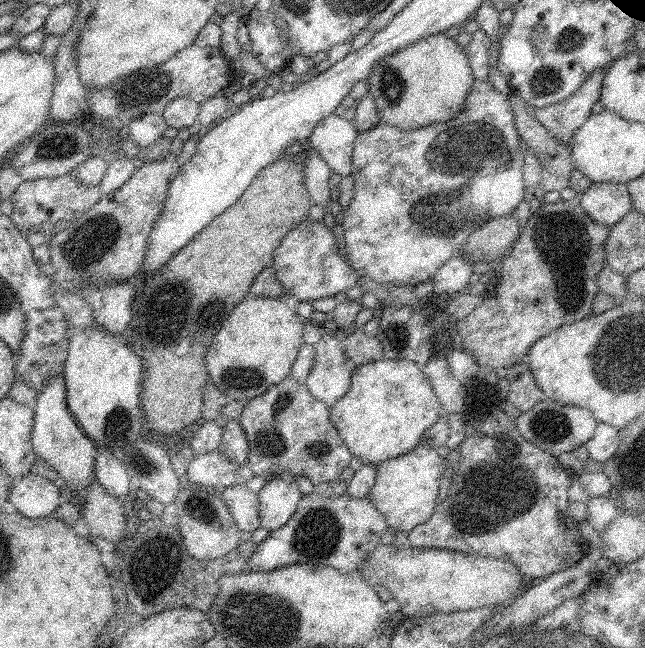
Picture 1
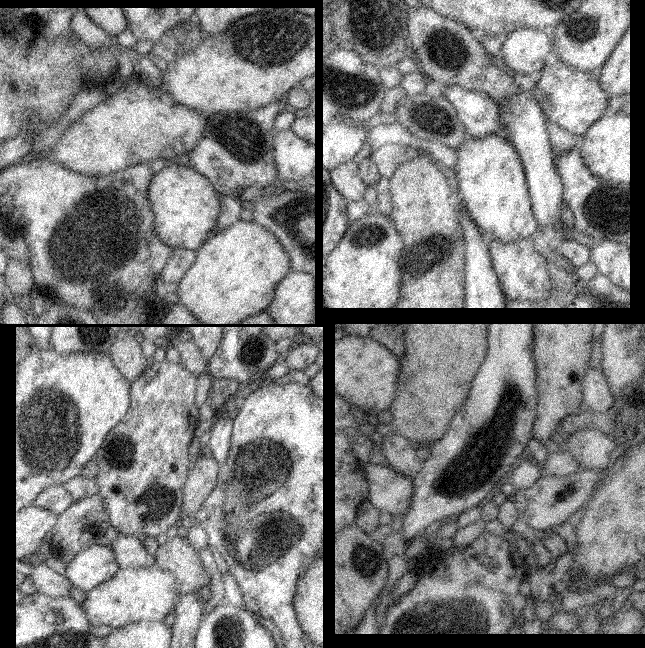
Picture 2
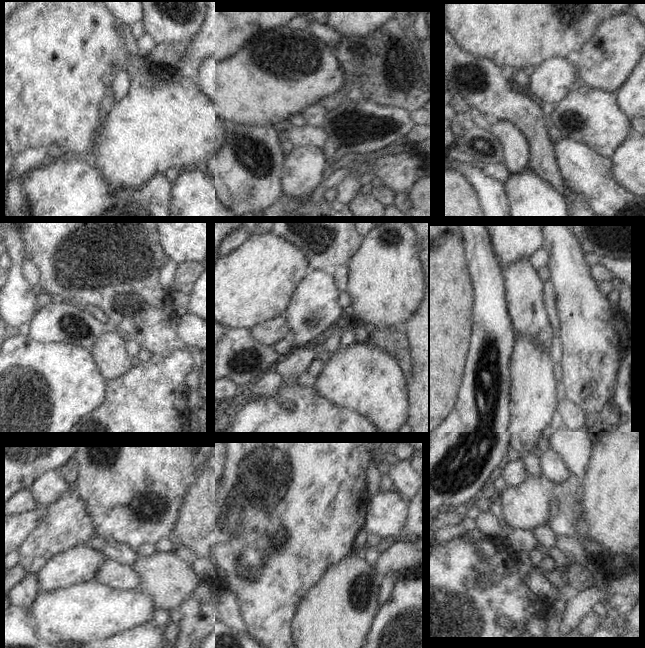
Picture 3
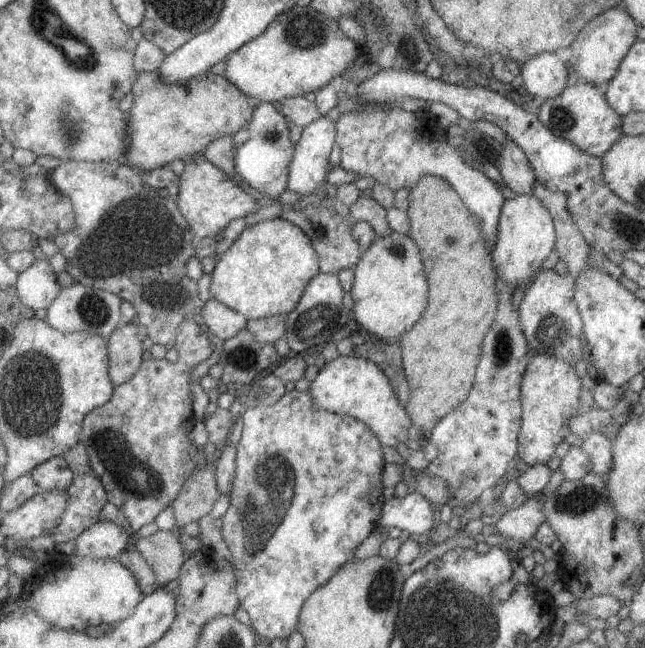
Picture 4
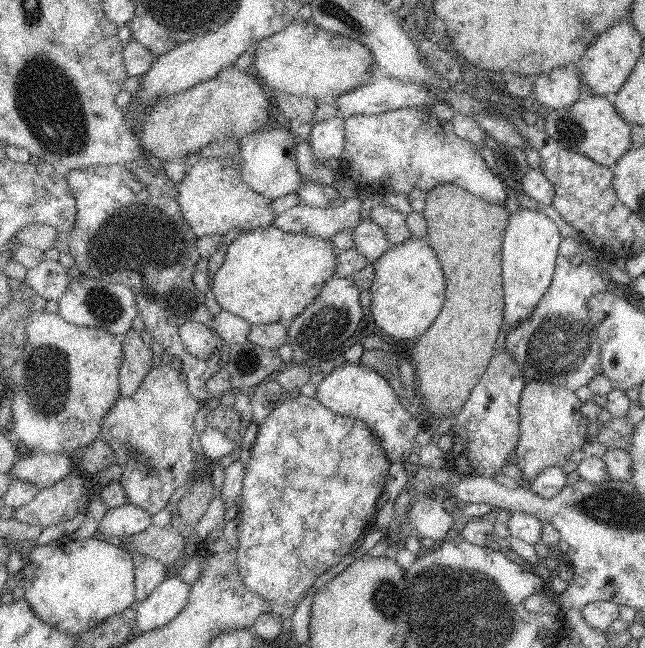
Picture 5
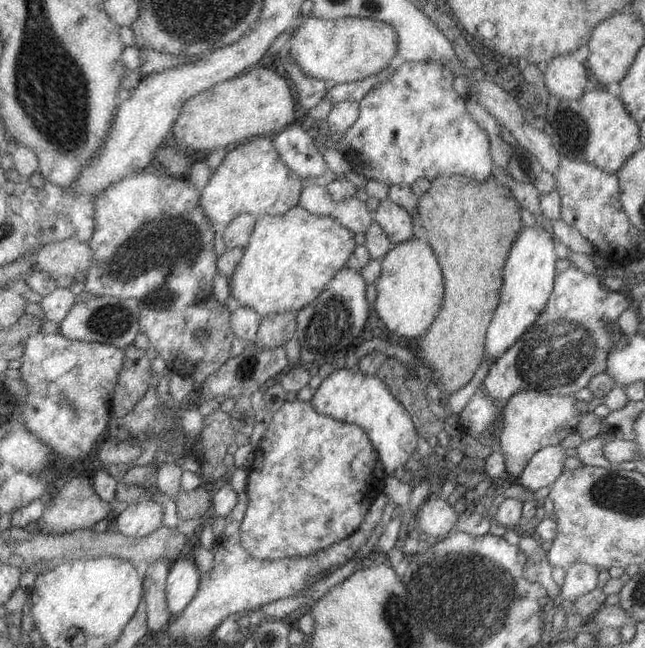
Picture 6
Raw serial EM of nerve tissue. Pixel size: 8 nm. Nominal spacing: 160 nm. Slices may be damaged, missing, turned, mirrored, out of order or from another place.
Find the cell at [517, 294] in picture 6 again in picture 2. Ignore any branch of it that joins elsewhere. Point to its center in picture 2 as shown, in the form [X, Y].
[490, 181]

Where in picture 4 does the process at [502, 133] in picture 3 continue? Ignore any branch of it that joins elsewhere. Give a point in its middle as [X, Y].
[512, 164]

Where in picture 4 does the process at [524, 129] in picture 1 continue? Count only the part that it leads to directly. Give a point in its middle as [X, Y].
[163, 549]

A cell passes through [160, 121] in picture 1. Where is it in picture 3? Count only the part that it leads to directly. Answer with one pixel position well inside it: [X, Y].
[573, 445]

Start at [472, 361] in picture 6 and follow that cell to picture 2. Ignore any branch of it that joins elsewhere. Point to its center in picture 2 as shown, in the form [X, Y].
[446, 343]

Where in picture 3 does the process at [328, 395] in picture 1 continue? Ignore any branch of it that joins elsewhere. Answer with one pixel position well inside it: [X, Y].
[314, 309]

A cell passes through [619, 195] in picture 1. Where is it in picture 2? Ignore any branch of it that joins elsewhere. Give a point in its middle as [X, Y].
[131, 551]

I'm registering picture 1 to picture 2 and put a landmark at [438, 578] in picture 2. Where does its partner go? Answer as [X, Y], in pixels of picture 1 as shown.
[318, 36]

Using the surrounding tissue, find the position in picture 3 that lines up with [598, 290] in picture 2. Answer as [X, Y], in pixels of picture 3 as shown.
[600, 311]

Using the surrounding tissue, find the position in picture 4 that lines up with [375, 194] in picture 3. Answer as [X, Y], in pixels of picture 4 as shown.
[373, 189]

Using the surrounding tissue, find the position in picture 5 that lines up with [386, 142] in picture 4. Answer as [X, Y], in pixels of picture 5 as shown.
[391, 147]

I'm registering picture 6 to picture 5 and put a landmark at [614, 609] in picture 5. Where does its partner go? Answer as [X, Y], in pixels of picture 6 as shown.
[593, 571]

